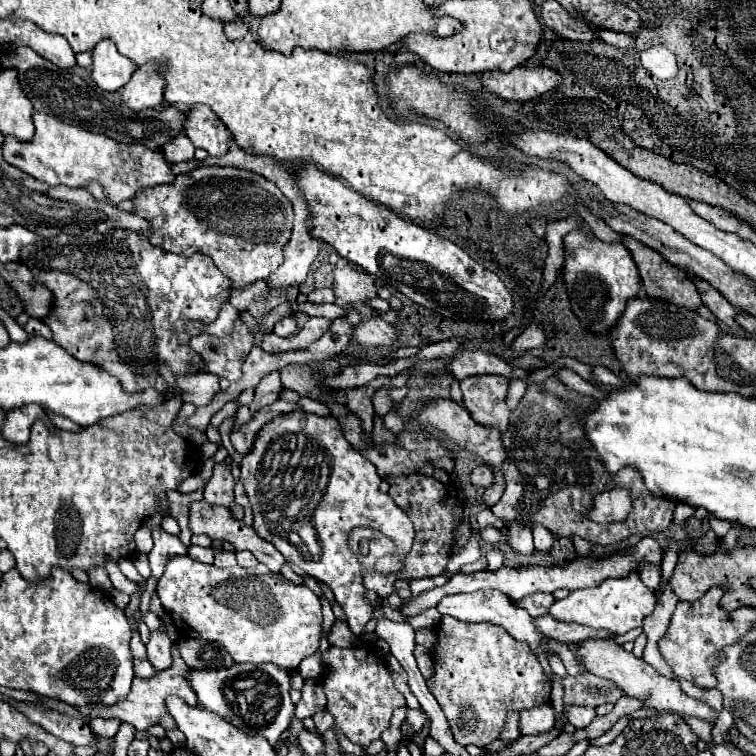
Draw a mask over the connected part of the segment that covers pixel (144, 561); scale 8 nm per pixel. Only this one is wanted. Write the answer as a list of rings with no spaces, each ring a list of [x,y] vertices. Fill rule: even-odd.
[[[136,553],[136,555],[134,555],[134,565],[136,565],[138,573],[142,575],[142,579],[144,579],[144,581],[148,581],[148,577],[150,577],[150,567],[148,567],[148,557],[146,557],[144,553]]]

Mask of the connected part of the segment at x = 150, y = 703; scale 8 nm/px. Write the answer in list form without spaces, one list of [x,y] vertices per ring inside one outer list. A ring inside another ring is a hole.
[[[174,643],[171,648],[171,655],[173,662],[170,669],[166,669],[166,671],[162,671],[162,673],[156,673],[156,675],[150,677],[150,679],[134,677],[132,689],[130,689],[130,693],[128,693],[128,697],[126,697],[124,701],[116,701],[116,705],[104,705],[104,707],[102,707],[102,705],[86,705],[84,709],[78,709],[78,713],[84,715],[86,719],[94,719],[94,717],[118,719],[120,723],[128,723],[128,725],[132,725],[134,729],[148,729],[150,725],[158,723],[160,715],[166,713],[166,703],[164,703],[164,699],[166,699],[168,695],[178,695],[178,697],[182,697],[188,705],[196,705],[198,699],[196,699],[194,691],[190,689],[190,685],[188,685],[188,681],[186,681],[186,671],[188,671],[188,667],[186,667],[186,663],[182,661],[176,643]]]

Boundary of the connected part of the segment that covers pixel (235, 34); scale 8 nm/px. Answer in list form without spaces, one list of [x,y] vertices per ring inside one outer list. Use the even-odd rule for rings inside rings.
[[[236,19],[236,21],[230,21],[230,23],[224,23],[224,33],[226,33],[228,39],[242,39],[248,31],[250,31],[250,25],[244,23],[242,19]]]

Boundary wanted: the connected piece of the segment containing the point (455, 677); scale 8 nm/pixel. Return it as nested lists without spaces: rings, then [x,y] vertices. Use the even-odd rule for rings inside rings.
[[[442,617],[434,629],[438,635],[438,645],[434,649],[434,675],[426,681],[426,685],[430,693],[436,697],[438,705],[442,707],[456,743],[464,747],[490,745],[492,741],[498,739],[500,729],[504,727],[506,715],[510,711],[522,711],[550,703],[552,687],[540,661],[526,643],[510,637],[506,629],[488,623],[462,623],[456,621],[454,617]]]

